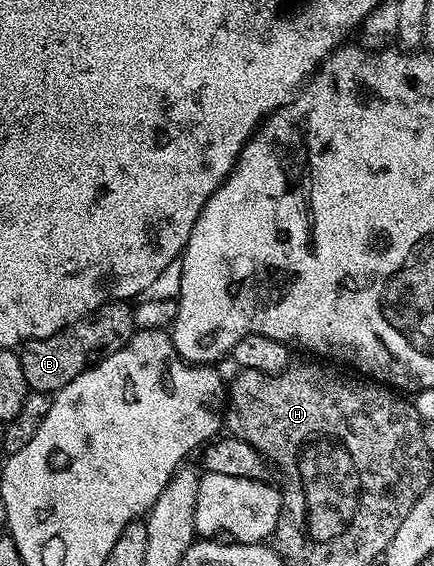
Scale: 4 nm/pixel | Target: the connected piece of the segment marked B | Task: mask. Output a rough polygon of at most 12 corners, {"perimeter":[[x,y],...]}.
{"perimeter":[[109,302],[18,355],[29,389],[61,392],[125,348],[132,308]]}

